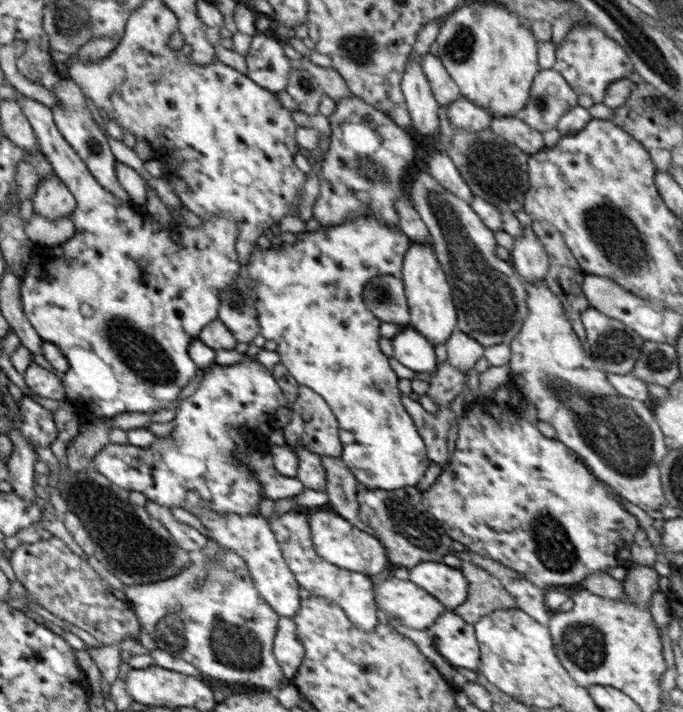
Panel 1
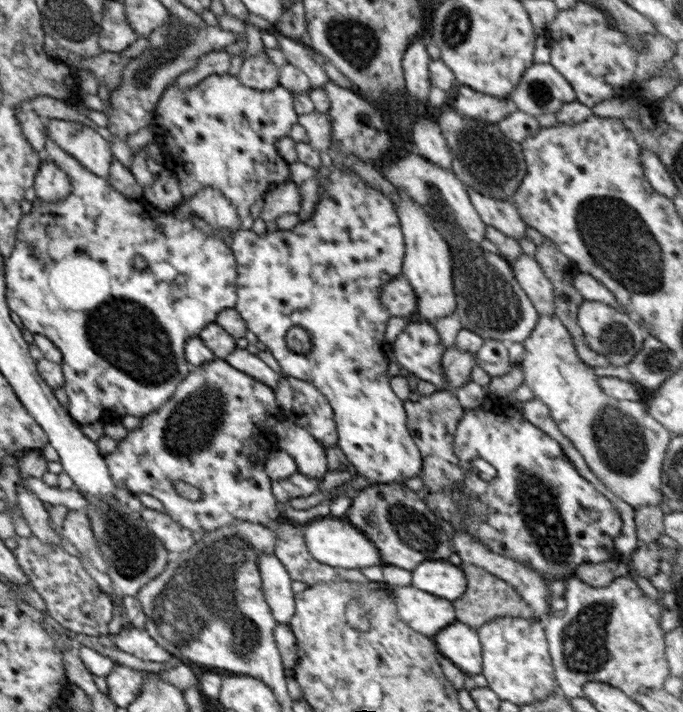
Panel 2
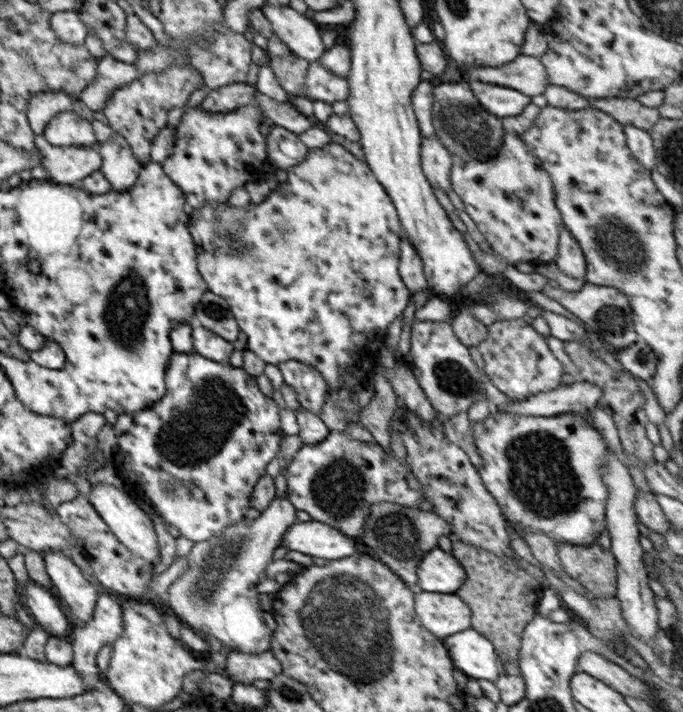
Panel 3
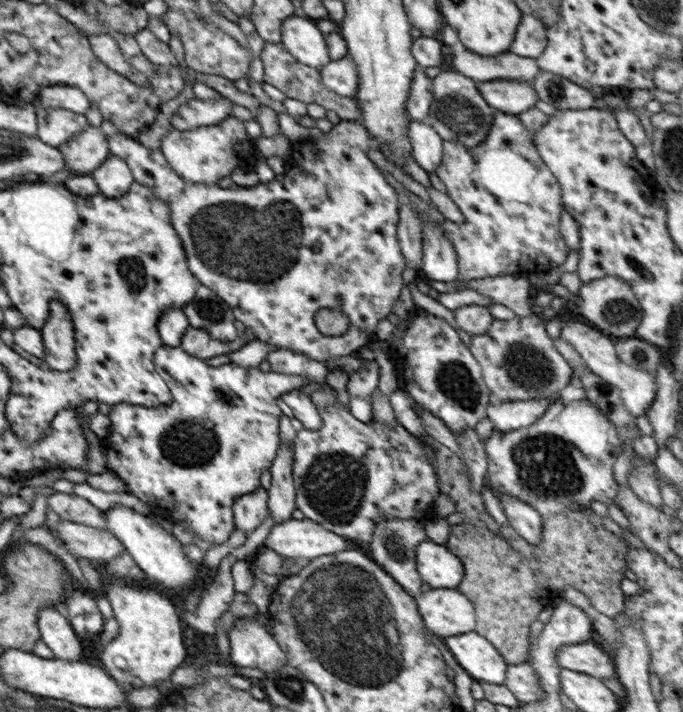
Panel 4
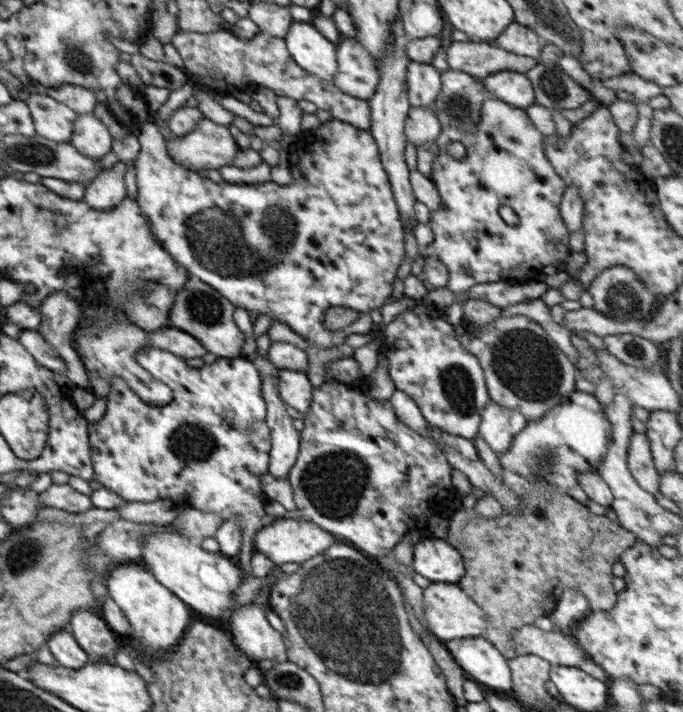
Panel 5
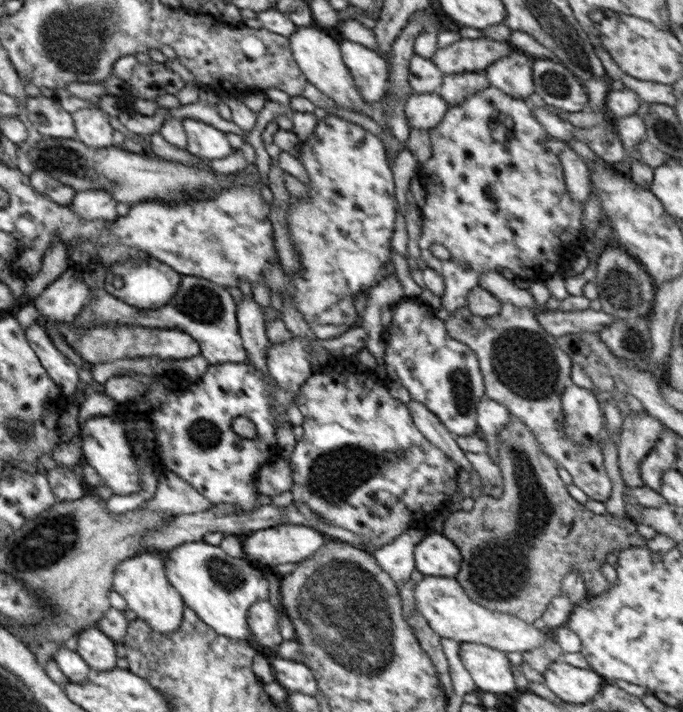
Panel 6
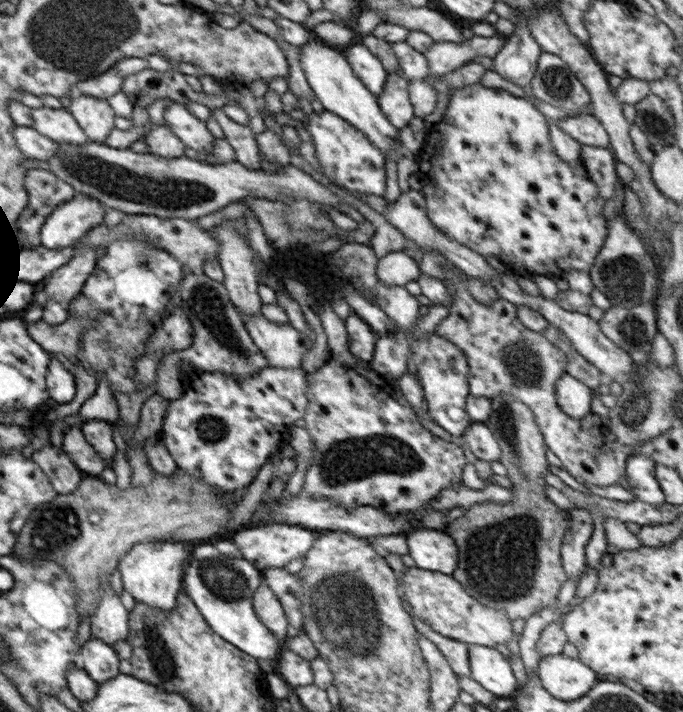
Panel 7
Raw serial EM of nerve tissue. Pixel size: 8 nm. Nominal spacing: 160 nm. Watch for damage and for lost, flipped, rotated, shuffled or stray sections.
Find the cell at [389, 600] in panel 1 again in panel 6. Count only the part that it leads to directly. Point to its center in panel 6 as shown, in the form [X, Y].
[448, 609]

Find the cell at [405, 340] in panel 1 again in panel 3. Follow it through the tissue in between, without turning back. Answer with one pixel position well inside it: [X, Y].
[444, 367]

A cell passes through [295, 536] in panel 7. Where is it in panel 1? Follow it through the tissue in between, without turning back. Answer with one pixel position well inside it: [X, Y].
[336, 539]

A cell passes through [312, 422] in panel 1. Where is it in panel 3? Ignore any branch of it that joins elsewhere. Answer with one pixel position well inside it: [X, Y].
[311, 389]

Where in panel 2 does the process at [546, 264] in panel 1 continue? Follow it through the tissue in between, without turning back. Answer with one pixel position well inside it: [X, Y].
[532, 277]

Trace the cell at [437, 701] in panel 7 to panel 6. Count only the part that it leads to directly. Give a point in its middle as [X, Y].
[429, 641]

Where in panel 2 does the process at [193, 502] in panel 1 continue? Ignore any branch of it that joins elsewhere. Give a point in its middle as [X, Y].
[278, 588]

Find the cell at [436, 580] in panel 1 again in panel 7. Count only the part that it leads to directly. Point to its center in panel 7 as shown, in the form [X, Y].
[436, 551]

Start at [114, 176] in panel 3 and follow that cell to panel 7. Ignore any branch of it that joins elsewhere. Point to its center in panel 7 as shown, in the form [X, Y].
[69, 223]

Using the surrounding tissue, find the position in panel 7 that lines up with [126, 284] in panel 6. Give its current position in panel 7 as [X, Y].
[126, 284]

